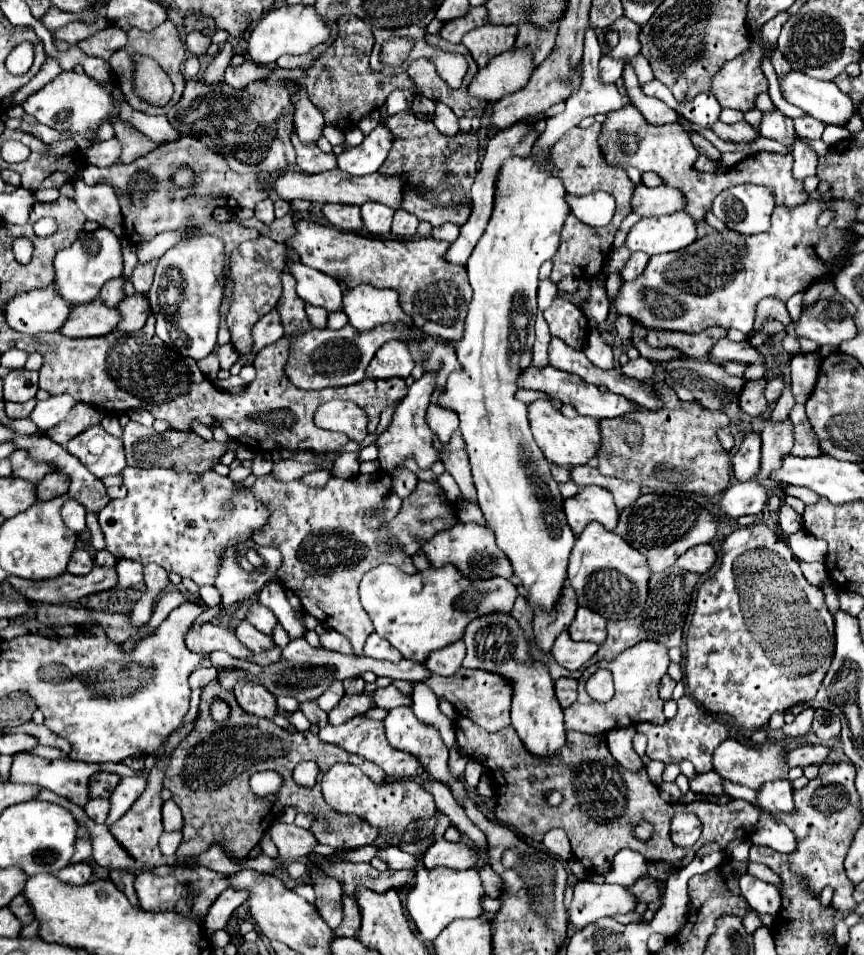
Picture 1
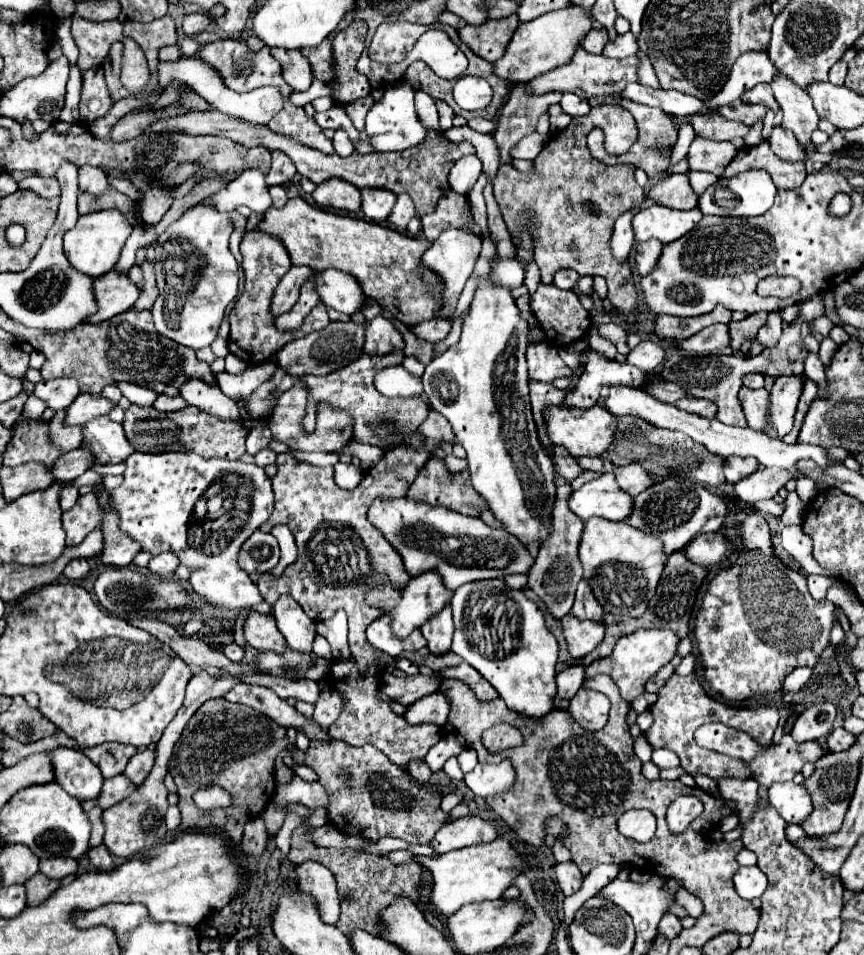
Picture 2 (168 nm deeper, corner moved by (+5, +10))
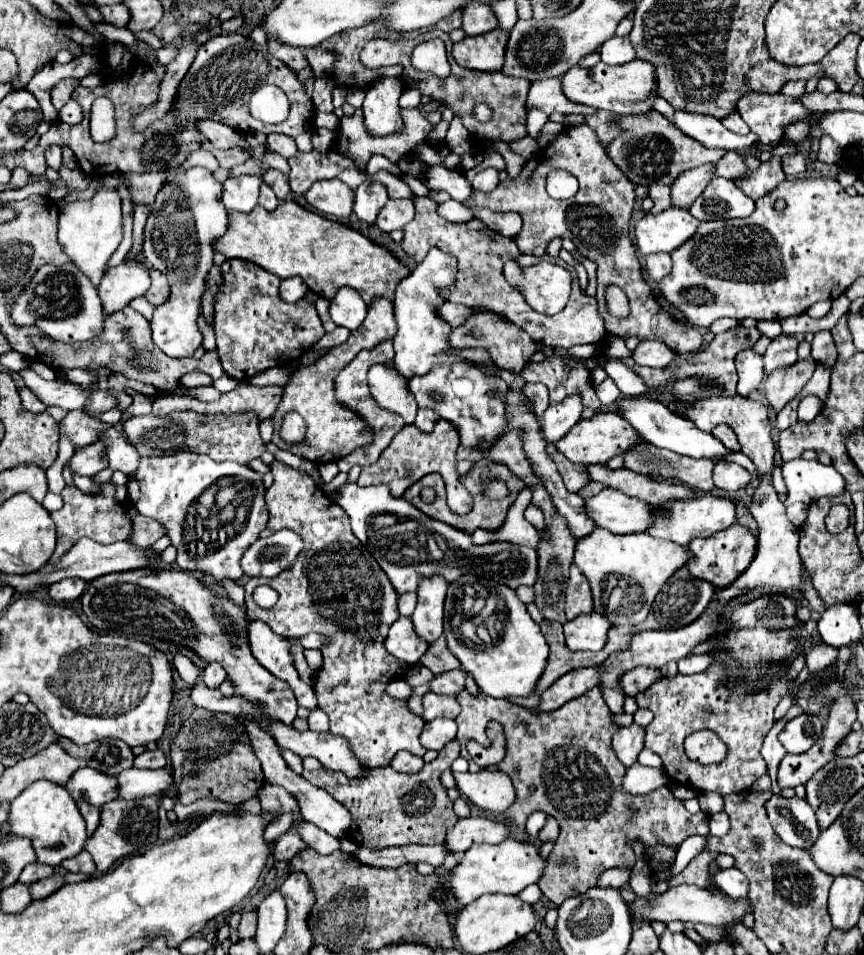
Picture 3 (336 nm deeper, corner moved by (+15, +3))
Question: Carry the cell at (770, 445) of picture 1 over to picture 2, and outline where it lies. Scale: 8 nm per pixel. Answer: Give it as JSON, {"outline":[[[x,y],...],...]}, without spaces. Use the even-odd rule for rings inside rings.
{"outline":[[[779,376],[771,388],[769,422],[779,436],[793,428],[793,416],[803,392],[803,376]]]}

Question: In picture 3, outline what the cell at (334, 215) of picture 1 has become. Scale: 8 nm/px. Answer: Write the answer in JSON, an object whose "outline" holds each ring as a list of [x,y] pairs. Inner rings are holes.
{"outline":[[[339,179],[315,181],[305,193],[307,203],[321,215],[333,219],[347,219],[353,211],[353,189]]]}

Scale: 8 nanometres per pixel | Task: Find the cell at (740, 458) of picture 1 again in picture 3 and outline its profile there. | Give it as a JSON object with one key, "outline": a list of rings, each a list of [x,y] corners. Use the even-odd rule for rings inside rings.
{"outline":[[[721,461],[713,469],[713,481],[715,481],[715,487],[719,487],[719,489],[737,491],[737,489],[745,487],[751,481],[751,473],[747,473],[737,463]]]}

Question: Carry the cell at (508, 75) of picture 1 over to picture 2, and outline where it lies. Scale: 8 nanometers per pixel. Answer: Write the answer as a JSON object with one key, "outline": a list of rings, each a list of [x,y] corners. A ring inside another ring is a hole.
{"outline":[[[563,8],[555,12],[547,12],[531,22],[519,24],[515,30],[505,54],[495,62],[495,74],[513,82],[527,82],[551,68],[569,64],[575,48],[581,46],[587,32],[593,28],[593,16],[585,8]]]}

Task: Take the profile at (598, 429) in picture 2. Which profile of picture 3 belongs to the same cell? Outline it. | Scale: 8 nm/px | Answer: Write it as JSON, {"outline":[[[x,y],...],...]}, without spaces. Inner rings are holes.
{"outline":[[[605,411],[605,413],[595,413],[591,419],[581,419],[573,431],[569,431],[565,437],[555,441],[555,447],[571,461],[571,463],[607,463],[611,457],[625,453],[635,441],[639,441],[637,431],[629,427],[617,413]]]}

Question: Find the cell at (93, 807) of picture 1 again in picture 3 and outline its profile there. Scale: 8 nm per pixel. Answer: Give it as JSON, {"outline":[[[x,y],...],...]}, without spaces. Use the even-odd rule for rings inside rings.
{"outline":[[[127,769],[117,775],[117,799],[141,799],[159,791],[169,791],[173,777],[169,771]]]}

